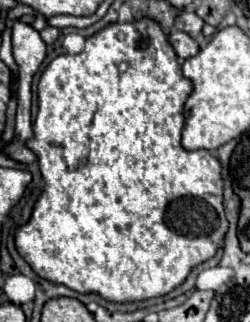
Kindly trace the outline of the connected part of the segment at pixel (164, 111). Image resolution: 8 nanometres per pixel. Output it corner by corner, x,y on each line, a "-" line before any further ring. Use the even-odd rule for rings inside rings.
142,19
134,23
112,23
86,39
86,49
78,55
58,55
42,73
38,83
38,115
34,121
34,137
26,145
34,151
44,177
44,189
34,205
32,217
26,225
16,231
16,249
24,261
44,279
52,283
62,283
78,293
96,293
112,303
146,301
152,297
162,297
182,285
188,273
212,259
222,245
228,231
228,219
222,207
224,181
220,175
220,161
206,149
188,151
180,145
184,129
184,103
192,93
192,81
182,75
178,57
162,33
160,25
152,19

